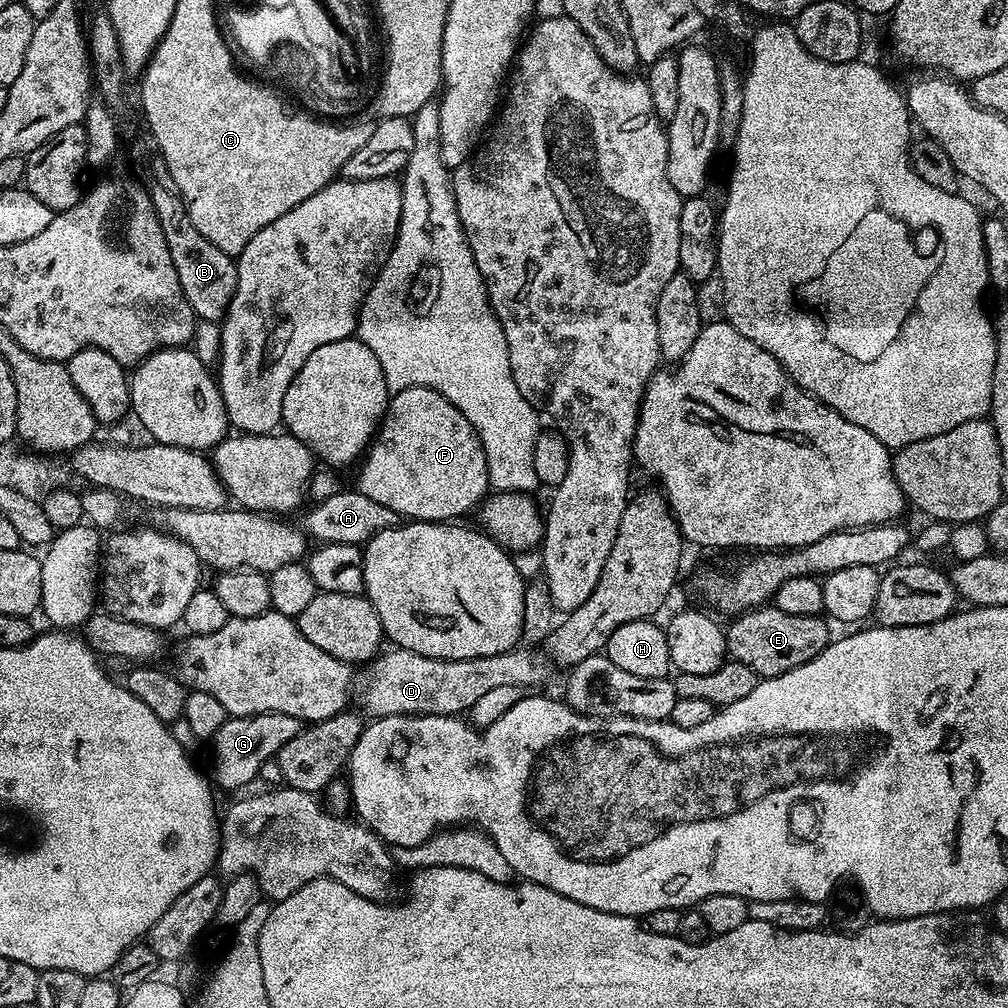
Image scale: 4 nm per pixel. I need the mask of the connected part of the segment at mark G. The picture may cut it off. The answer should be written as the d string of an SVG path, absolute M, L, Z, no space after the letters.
M267 712L261 716L234 716L225 720L224 725L211 737L212 772L215 787L244 788L260 772L264 763L271 761L290 738L302 731L302 721L290 714Z

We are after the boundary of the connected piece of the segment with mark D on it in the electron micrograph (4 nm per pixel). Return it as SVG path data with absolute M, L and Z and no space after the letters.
M517 646L502 654L465 660L430 658L405 648L393 647L392 652L385 651L379 658L373 659L367 669L368 677L360 692L360 700L365 708L363 711L372 718L460 716L472 709L478 698L483 698L488 691L495 690L498 686L531 689L531 684L542 683L554 671L554 665L547 655L539 651L531 652L524 647Z

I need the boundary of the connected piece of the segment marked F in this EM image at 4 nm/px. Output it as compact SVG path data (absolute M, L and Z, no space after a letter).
M407 388L389 399L384 419L362 463L358 491L412 522L459 521L459 516L466 515L472 507L473 511L490 492L486 456L475 430L453 404L429 388Z

